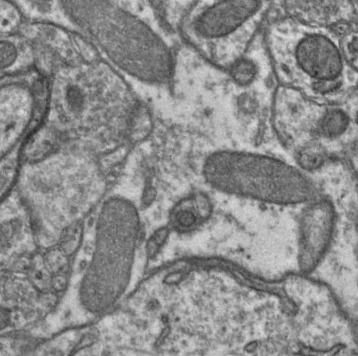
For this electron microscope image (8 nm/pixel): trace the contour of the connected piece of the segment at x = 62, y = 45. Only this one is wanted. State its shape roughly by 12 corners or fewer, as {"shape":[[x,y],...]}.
{"shape":[[23,19],[17,33],[49,47],[68,64],[82,62],[69,32]]}

